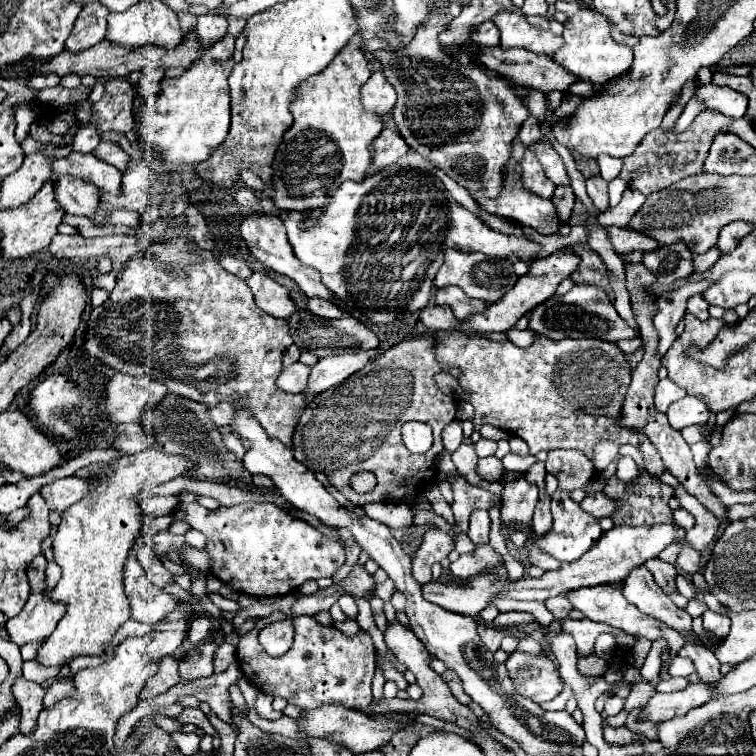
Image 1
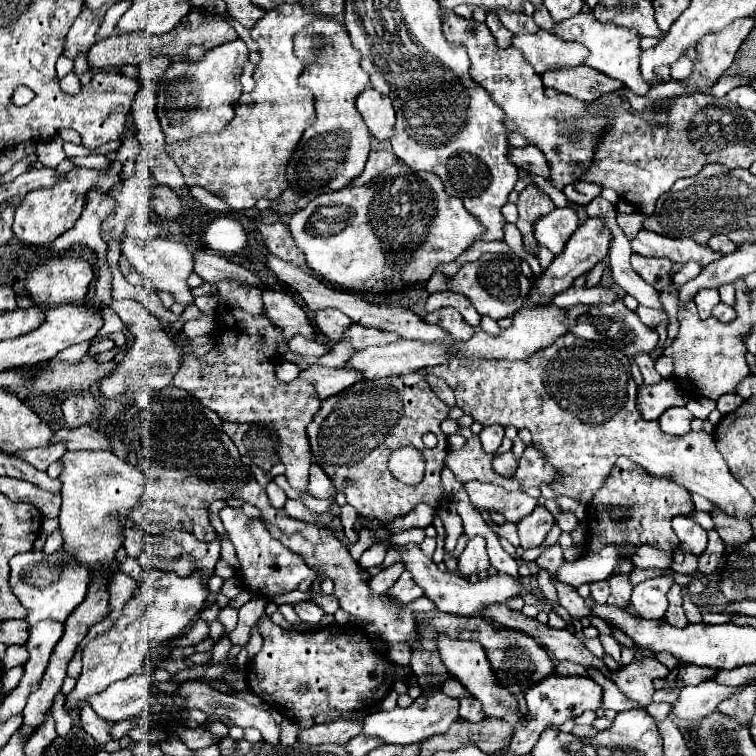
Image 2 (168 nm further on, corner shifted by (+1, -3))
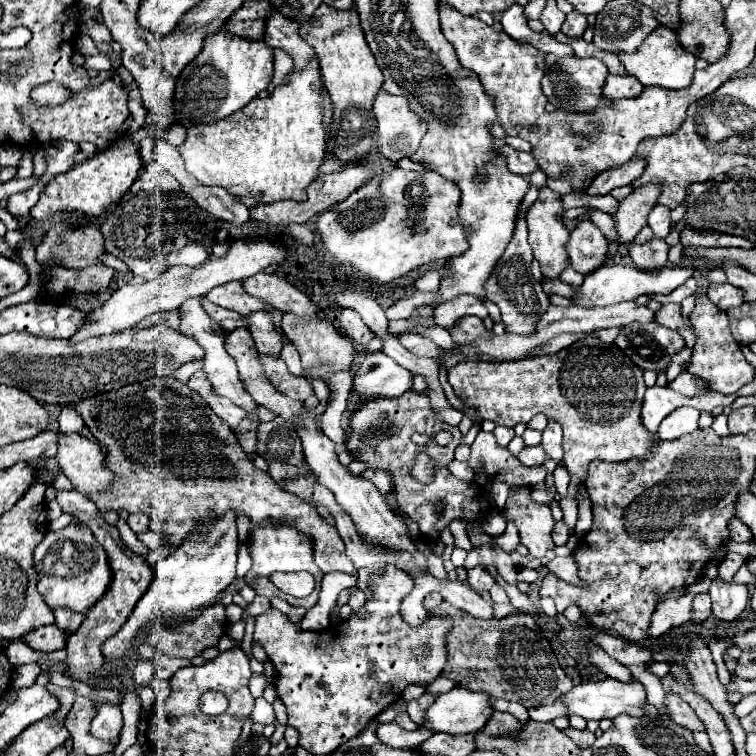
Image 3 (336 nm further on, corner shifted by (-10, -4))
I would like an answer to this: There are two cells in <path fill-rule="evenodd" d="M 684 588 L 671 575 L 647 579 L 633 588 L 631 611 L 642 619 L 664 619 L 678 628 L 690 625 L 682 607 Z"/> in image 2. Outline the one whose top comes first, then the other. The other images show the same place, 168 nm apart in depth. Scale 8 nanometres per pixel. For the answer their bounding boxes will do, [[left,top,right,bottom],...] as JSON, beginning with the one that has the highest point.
[[631,575,676,619],[664,583,690,628]]

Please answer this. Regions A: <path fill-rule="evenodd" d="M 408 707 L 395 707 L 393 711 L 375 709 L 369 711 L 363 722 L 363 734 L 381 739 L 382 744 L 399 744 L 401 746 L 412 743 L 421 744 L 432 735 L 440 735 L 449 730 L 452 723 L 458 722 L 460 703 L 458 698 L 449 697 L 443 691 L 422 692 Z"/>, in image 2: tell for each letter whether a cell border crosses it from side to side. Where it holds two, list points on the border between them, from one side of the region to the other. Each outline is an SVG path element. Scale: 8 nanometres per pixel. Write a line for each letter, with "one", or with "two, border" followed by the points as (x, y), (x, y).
A: one

